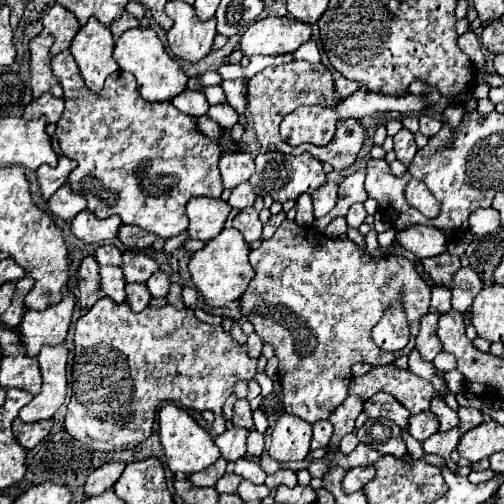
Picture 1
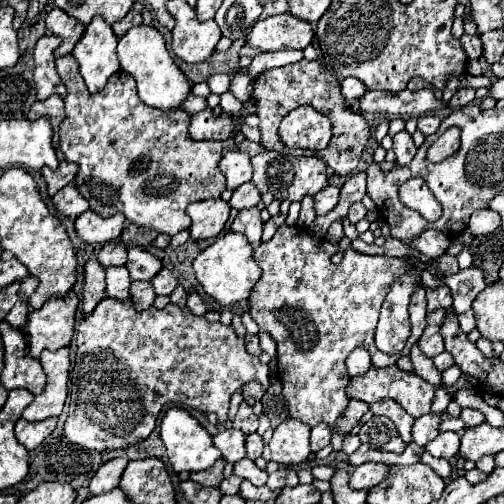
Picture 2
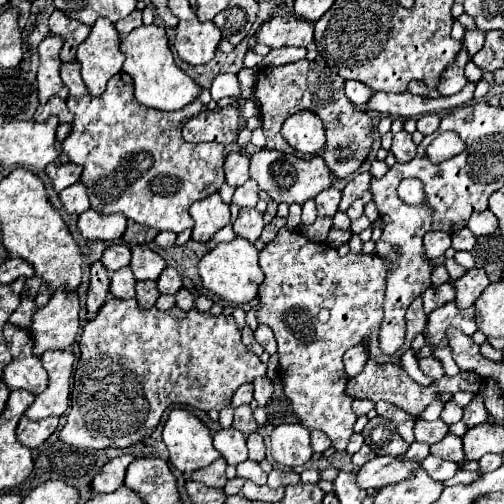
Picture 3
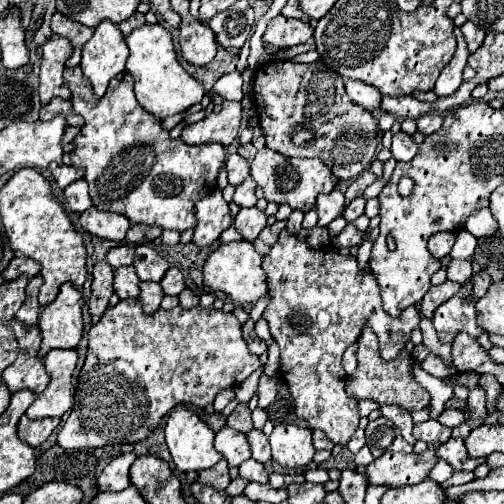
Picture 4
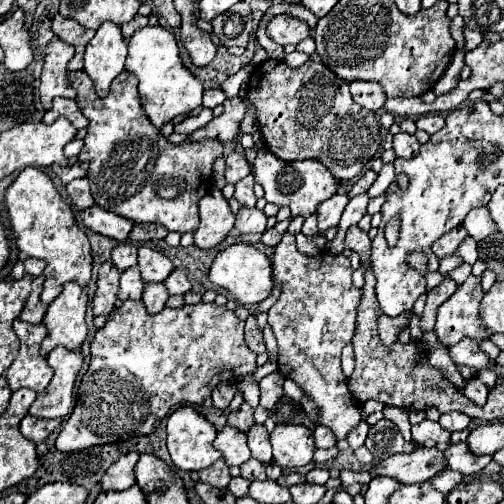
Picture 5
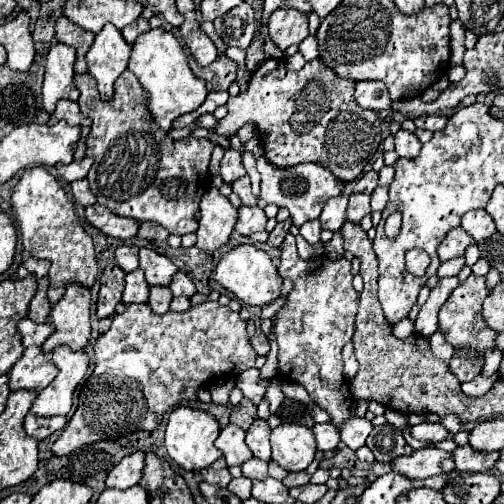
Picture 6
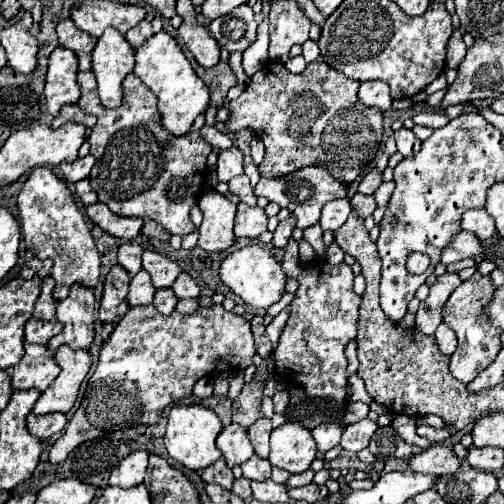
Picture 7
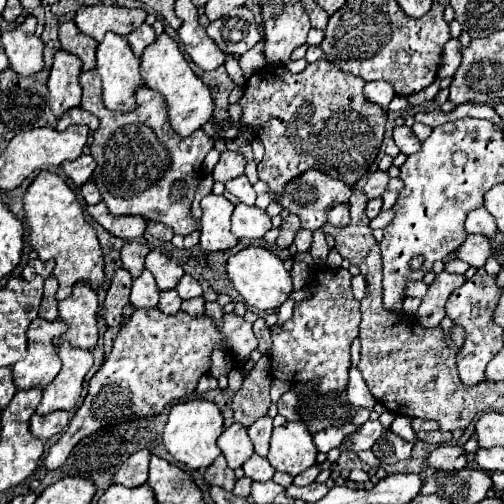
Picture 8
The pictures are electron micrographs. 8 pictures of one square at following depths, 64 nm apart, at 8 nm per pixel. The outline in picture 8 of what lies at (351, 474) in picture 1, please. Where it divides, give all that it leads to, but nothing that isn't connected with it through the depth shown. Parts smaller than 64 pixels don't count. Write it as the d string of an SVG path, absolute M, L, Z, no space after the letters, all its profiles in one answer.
M438 446L436 450L432 450L426 460L424 460L426 468L430 470L462 470L466 466L466 458L464 458L464 448L460 446Z

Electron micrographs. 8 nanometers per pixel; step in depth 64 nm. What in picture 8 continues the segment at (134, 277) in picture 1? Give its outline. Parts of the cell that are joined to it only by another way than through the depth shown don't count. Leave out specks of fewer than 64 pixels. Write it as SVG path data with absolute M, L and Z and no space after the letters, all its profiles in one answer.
M150 252L150 254L146 256L146 268L154 274L156 284L158 284L160 290L170 290L170 288L174 288L174 286L178 284L180 276L184 274L184 270L182 270L178 264L174 264L172 260L168 260L168 258L166 258L164 254L160 254L160 252Z

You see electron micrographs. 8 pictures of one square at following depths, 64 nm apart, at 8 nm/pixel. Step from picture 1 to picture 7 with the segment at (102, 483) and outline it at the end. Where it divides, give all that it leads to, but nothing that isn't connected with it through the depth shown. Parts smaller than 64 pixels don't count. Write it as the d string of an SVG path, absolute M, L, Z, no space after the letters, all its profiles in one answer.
M136 450L128 454L120 466L116 466L110 472L110 486L120 486L120 488L132 488L142 484L144 472L148 466L148 452L146 450Z

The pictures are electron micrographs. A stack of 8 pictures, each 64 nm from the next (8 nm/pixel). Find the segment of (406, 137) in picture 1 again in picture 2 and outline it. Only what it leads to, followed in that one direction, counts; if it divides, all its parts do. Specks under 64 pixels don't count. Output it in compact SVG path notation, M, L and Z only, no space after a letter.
M402 130L394 136L394 152L396 152L396 162L400 166L406 166L412 162L414 154L416 154L416 146L412 142L412 136L406 130Z

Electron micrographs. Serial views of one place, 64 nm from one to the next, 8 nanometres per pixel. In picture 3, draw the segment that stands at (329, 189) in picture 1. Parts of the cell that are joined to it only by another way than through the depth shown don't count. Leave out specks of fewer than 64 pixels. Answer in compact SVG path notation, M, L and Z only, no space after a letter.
M330 186L328 190L320 192L314 200L316 200L316 208L319 216L334 216L338 210L338 202L340 202L342 192L334 186Z

